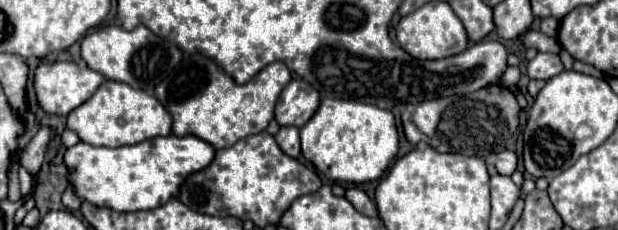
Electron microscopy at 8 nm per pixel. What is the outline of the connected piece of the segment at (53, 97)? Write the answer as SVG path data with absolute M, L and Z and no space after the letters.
M54 62L54 64L46 64L46 66L36 68L36 72L34 72L34 90L38 94L40 106L46 112L50 112L50 114L68 114L74 108L78 108L80 104L84 104L98 90L98 86L104 80L106 78L100 72L90 70L86 66L80 66L76 62Z

